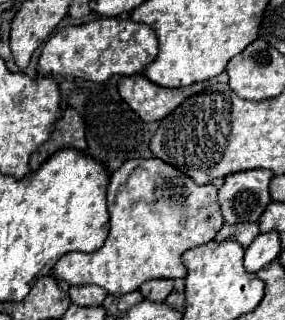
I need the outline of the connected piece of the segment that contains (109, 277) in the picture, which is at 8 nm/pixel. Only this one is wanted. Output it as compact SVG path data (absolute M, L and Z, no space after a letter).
M159 158L123 162L111 174L107 208L111 230L105 244L89 254L69 252L59 258L53 268L57 280L65 280L69 286L95 284L111 296L123 296L153 278L183 278L187 270L181 264L181 254L211 242L223 226L217 188L213 184L195 184L189 176Z

